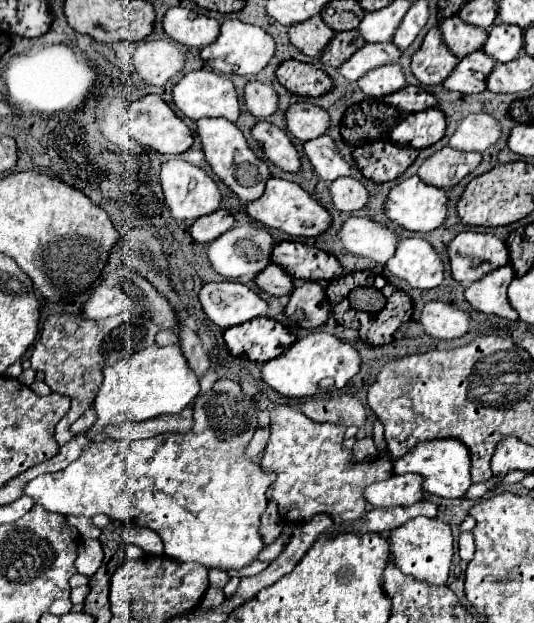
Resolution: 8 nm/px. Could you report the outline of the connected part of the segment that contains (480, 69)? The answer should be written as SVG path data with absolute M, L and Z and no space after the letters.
M482 50L472 52L470 56L464 56L458 62L458 68L444 80L446 90L462 92L462 94L476 94L486 88L486 78L492 72L496 62L486 56Z

